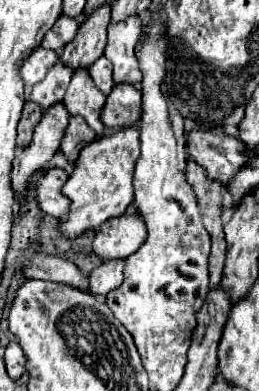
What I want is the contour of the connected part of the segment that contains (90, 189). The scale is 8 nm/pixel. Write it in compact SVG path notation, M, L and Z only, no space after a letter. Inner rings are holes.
M125 128L113 136L105 136L87 144L79 152L79 162L75 162L61 194L69 198L69 214L59 220L59 230L67 240L79 238L83 232L101 226L105 220L123 216L125 208L133 200L133 170L139 158L139 130Z

